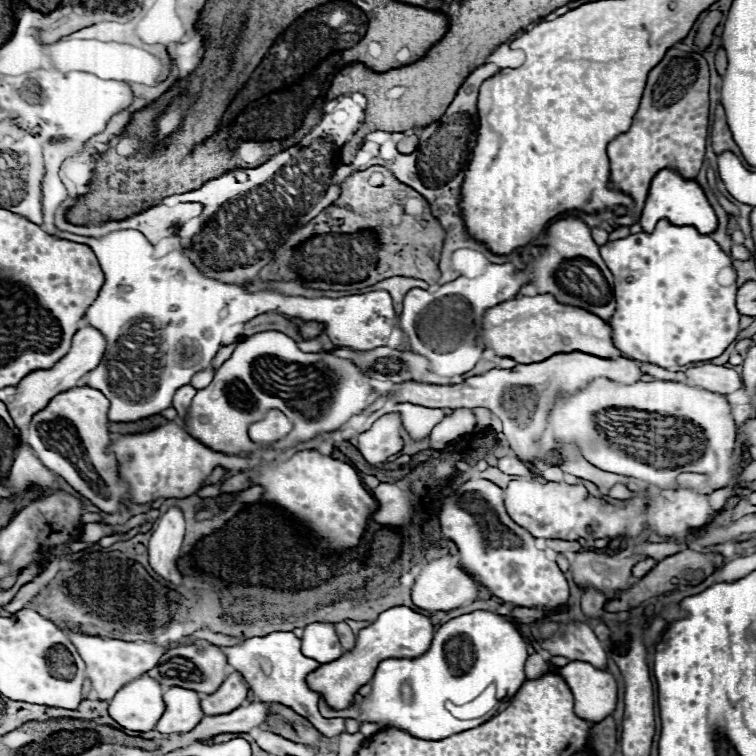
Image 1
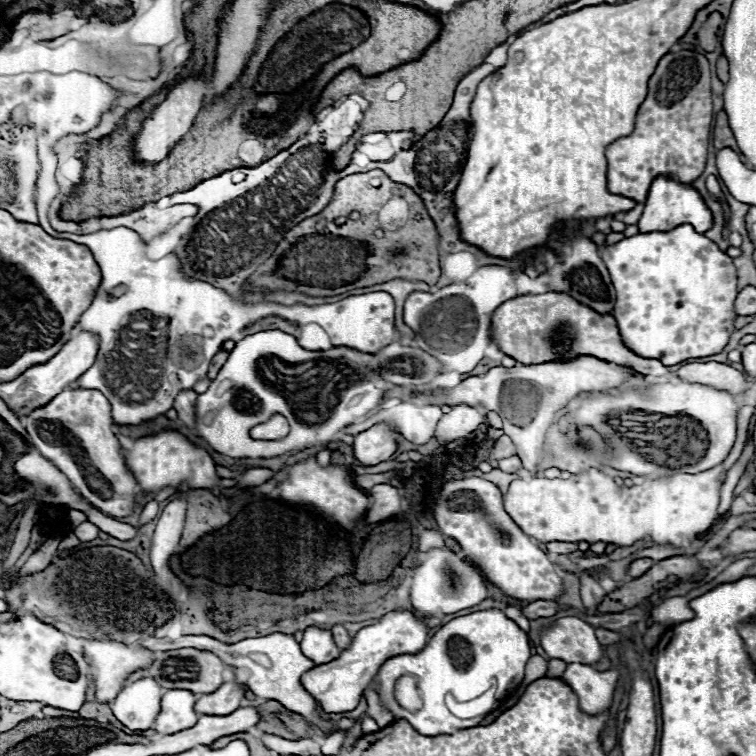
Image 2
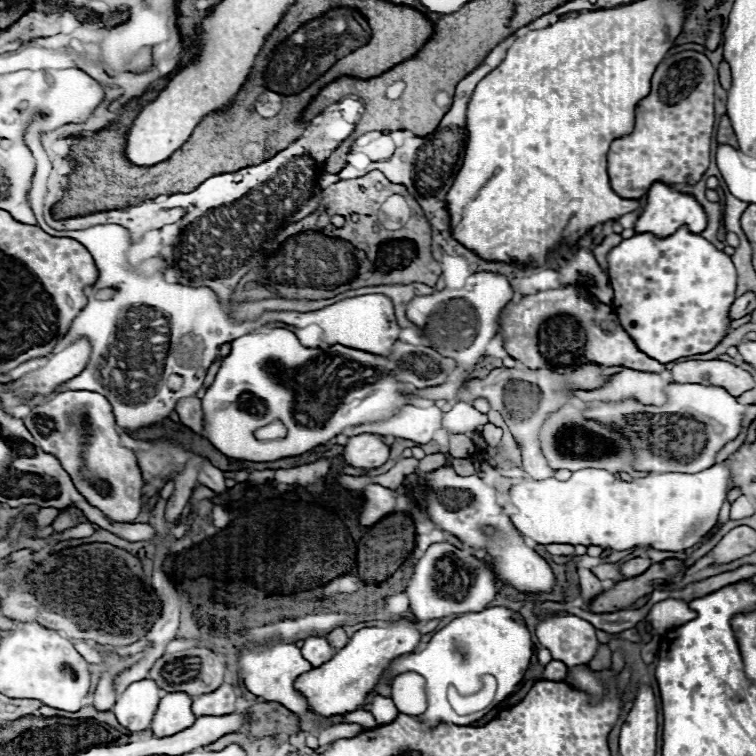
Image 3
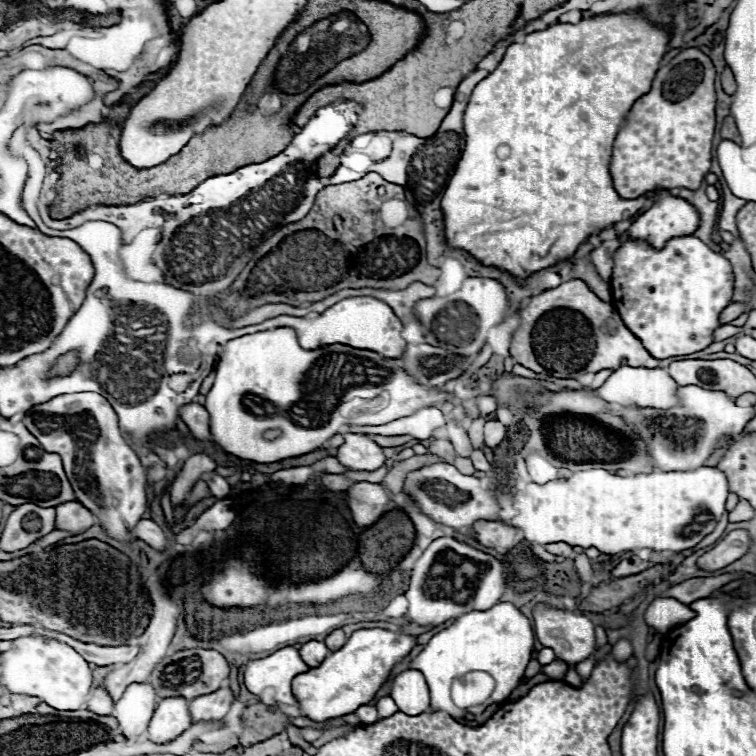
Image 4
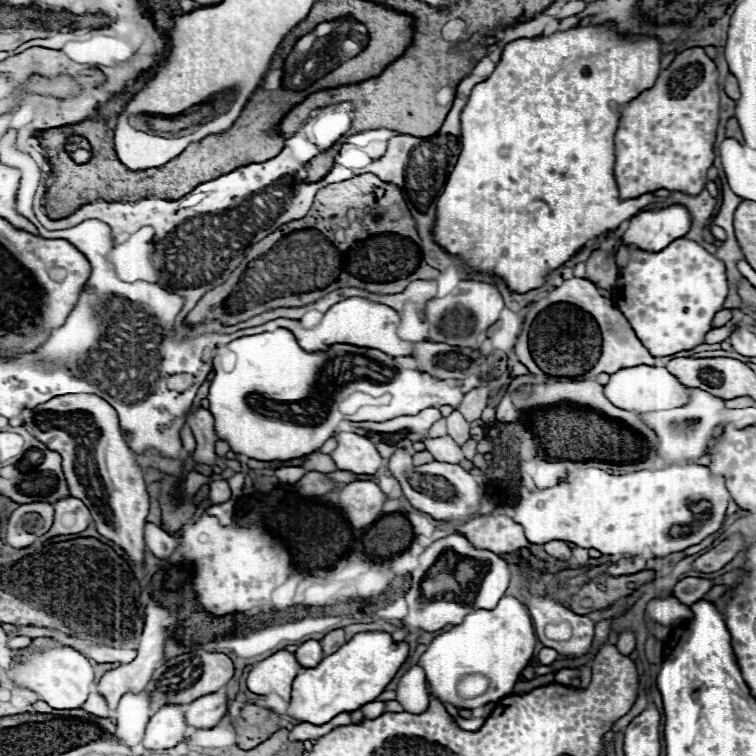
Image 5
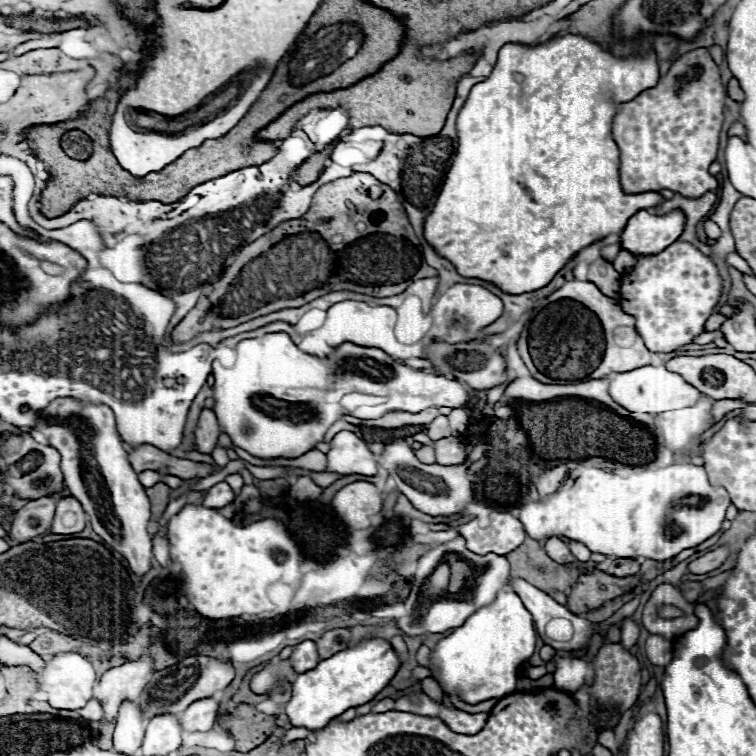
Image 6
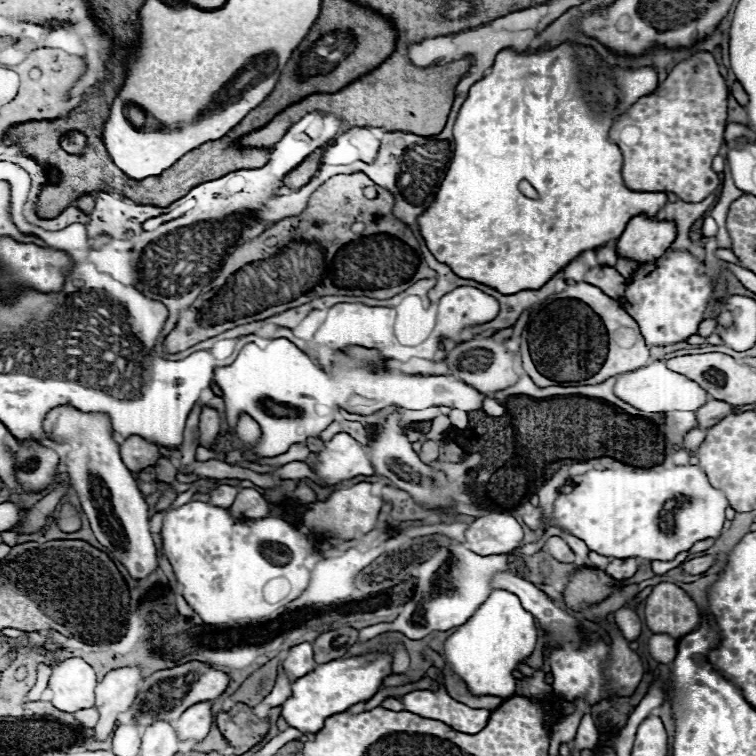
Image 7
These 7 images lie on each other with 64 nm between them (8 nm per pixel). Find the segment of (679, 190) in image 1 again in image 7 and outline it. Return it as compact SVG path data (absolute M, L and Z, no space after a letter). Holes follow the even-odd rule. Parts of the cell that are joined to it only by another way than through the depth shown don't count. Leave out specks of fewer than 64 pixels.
M634 216L618 238L616 252L622 258L644 264L662 256L674 242L674 238L676 226L672 222L658 222L646 216Z

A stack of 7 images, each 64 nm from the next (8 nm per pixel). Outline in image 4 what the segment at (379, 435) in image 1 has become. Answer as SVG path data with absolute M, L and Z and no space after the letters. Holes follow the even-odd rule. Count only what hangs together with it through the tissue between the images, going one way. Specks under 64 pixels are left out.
M342 434L342 436L344 444L336 452L336 458L342 466L358 472L372 472L386 462L382 446L378 446L366 434Z

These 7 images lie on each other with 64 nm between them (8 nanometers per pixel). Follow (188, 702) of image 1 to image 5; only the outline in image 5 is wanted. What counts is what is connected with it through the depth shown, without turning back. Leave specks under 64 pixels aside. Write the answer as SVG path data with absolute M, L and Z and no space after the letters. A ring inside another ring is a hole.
M164 706L150 718L142 744L148 750L168 750L182 742L184 730L186 720L182 706Z

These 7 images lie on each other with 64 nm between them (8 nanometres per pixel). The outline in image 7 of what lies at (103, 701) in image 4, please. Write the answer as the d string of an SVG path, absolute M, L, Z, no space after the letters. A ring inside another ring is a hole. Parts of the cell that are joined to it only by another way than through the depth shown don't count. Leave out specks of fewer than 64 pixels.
M86 708L86 710L76 712L74 718L80 722L82 728L92 728L98 722L98 712L96 712L96 708Z

